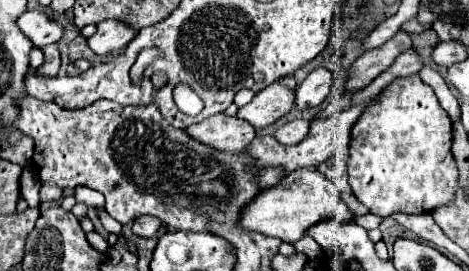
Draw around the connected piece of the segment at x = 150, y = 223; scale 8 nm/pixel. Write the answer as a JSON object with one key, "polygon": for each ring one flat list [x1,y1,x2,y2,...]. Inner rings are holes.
{"polygon":[[140,216,132,224,132,232,136,236,142,236,142,238,152,238,158,232,160,226,162,226,162,222,158,218,154,218,154,216]]}

